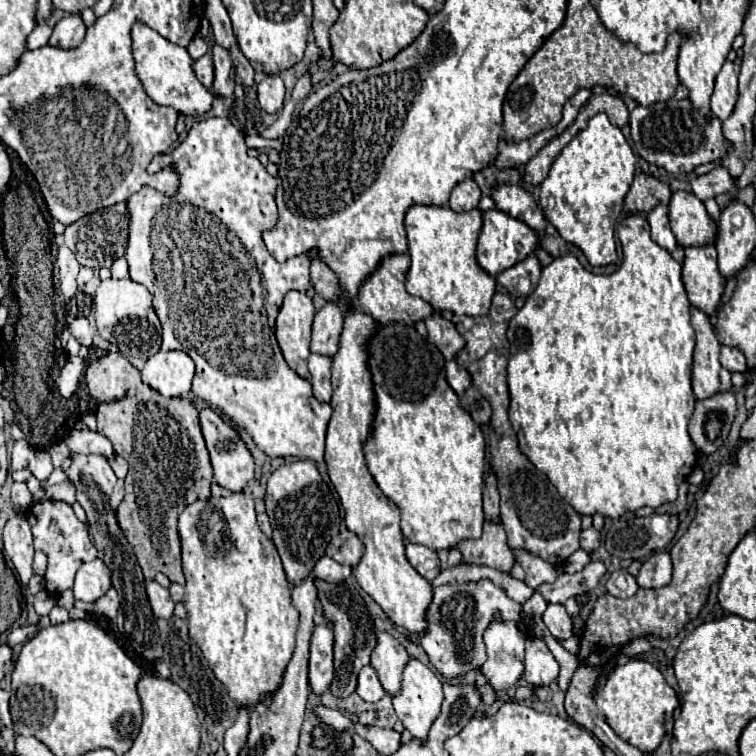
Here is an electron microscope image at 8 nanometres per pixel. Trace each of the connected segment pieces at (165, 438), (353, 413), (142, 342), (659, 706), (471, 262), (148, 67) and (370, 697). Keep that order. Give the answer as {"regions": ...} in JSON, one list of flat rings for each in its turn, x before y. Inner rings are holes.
{"regions":[[[110,352,106,358,94,360,88,364,86,370,86,384,88,392,98,402,96,420,98,420,98,434,104,436,114,444,116,454,128,460,130,470,126,476,126,496,116,512,118,524,138,558,138,564,144,572,146,580,154,580,158,572,164,572,172,582,184,584,184,574,180,566,180,538,176,530,176,520,184,510,186,492,188,488,206,488,206,496,210,496,210,482,212,482,212,464,210,456,200,432,198,424,198,410,194,402,184,398,162,398,154,388,142,382,140,370,134,368,120,352]],[[354,306,344,308,344,330,340,334,338,352,332,358,332,418,326,434,326,466,328,476,344,506,344,522,356,532,364,544,364,556,354,574,362,590,366,590,396,624,414,634,426,632,426,610,432,602,432,584,422,578,404,554,404,538,400,530,400,510,390,502,370,476,364,464,364,442,372,436,376,394,366,366,366,342,378,332,378,322]],[[108,278,102,280,96,292,96,326,102,338,116,344,126,358,150,358,160,350,162,342,162,326,152,308,152,296,146,286,130,280,130,278]],[[632,658,630,662,616,666,606,686,596,698,596,706,600,714,606,718,608,726,624,742,636,746,644,754,654,752,660,746,662,738,666,736,666,722,672,718,678,704,678,696,666,684,662,672,654,664,638,658]],[[412,206,412,208,406,212,408,254,410,254,410,260,412,260,410,270,406,272,406,290,408,290,412,296,418,296,418,298,422,298,424,302,428,302,428,304,430,304,434,310,438,310,438,312,448,310,448,312,452,312,452,314,466,314,466,316,482,316,482,314,488,314,490,304,492,304,492,298,494,298,494,294,496,294,496,280,494,280,490,274,486,274,486,272,480,268,478,260,476,260,476,244,478,244,480,228,482,228,482,212,480,212,478,208,474,208,474,210,470,210,470,212,454,212,454,210,450,210,448,206]],[[136,24,132,30,132,52,136,60,136,72,138,78,146,90,146,94,160,106,170,106,178,110,184,116,200,116,206,114,212,108,212,102,216,94,202,86,194,74,194,60,186,52,186,48,180,48,166,38,162,38,158,32,154,32,148,26]],[[364,666,360,670,356,692,366,702,380,702,386,696,386,690,382,690,378,674,376,674,376,670,372,666]]]}

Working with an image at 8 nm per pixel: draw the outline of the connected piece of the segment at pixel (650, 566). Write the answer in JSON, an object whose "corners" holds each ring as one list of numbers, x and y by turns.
{"corners":[[654,552,648,560,642,562,642,568,636,576,640,588,662,588,672,576,672,560,668,552]]}

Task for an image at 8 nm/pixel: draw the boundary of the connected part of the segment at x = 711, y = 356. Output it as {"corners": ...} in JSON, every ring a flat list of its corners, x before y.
{"corners":[[692,308,692,326,696,330,692,390,696,400,706,400,718,392,730,392,730,372,720,366,720,342,712,330,710,318]]}

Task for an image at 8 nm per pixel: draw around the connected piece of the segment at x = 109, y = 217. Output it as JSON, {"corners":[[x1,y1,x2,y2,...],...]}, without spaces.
{"corners":[[120,202,120,204,114,204,110,208,96,210,88,216,76,220,74,224,66,226,64,240,66,240,66,246,74,252,76,260,82,266,100,270,104,266,112,266,112,262,116,258,124,256,126,242,128,242,128,222,130,222,130,218,126,212,126,202]]}

